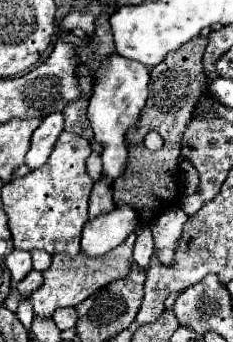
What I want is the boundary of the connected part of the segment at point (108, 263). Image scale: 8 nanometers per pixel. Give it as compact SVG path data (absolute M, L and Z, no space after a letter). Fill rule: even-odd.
M137 233L129 235L129 239L125 239L125 243L117 245L117 249L109 251L109 255L101 255L101 259L85 259L85 255L81 255L81 253L75 257L53 255L51 267L47 271L43 271L43 277L45 277L43 287L39 287L29 297L29 303L35 309L35 315L51 317L57 307L75 307L81 301L85 301L87 297L91 297L97 289L109 285L115 279L125 277L129 273L131 265L135 263L135 259L133 259L135 239L137 239Z

